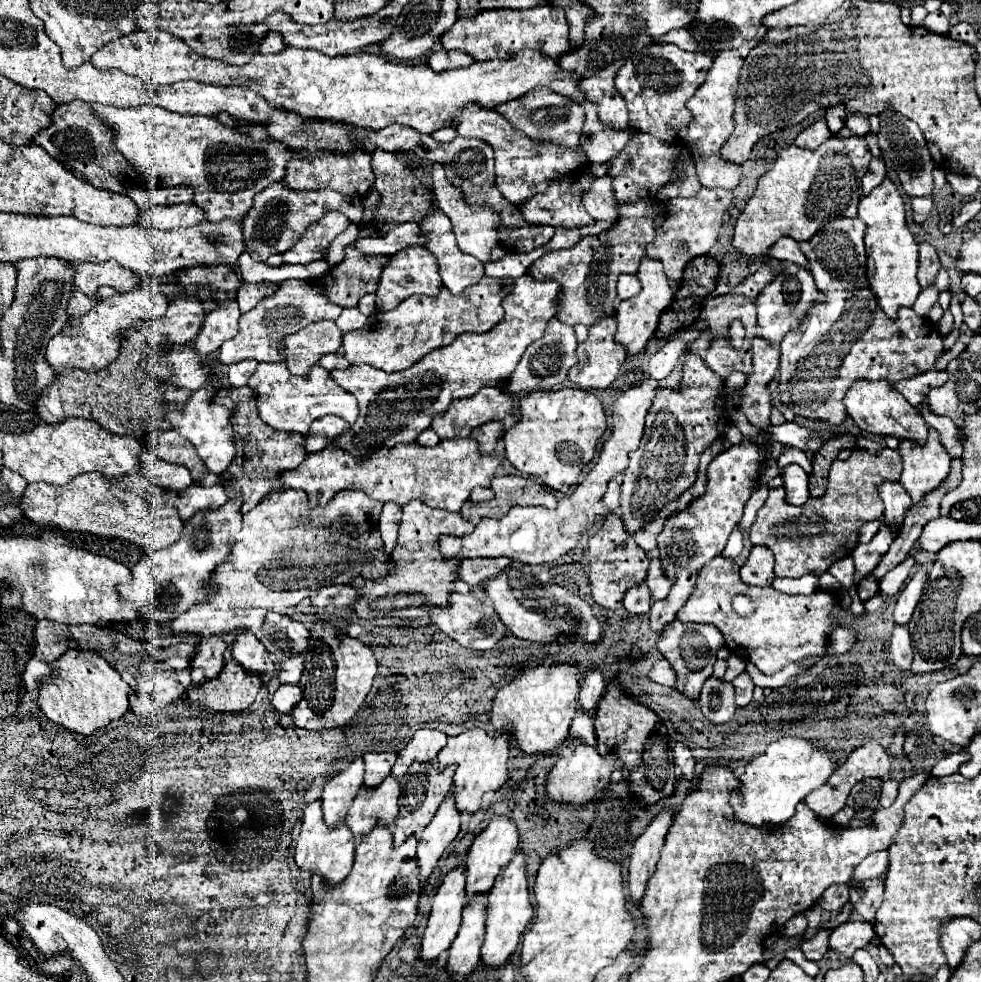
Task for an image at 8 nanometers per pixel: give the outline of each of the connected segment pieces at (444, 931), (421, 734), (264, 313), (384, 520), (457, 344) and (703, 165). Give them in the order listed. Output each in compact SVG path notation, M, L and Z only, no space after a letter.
M464 868L450 870L438 888L432 904L432 912L428 918L428 926L422 934L422 950L420 958L426 964L434 964L444 950L454 942L460 922L462 922L462 906L464 906Z
M422 728L414 734L410 744L398 754L398 764L392 768L392 774L400 778L414 762L432 762L446 744L446 734L432 728Z
M286 280L278 290L260 300L248 314L240 316L240 330L236 338L228 340L220 348L220 362L236 364L240 360L256 362L284 362L284 338L288 334L300 332L304 326L320 320L336 320L342 312L342 306L336 306L328 300L326 290L316 280Z
M384 504L384 510L378 520L380 536L384 542L384 554L392 554L392 550L396 548L398 524L400 524L400 506L398 504Z
M524 274L522 278L516 280L512 296L508 296L508 300L504 300L506 316L496 328L492 328L492 332L486 332L486 334L464 332L464 334L456 336L456 340L448 348L438 348L436 352L430 352L428 356L424 356L424 360L420 360L420 364L412 364L412 368L406 368L404 372L396 372L396 374L380 372L378 368L372 368L366 364L330 372L332 378L336 380L336 384L340 384L346 392L350 392L358 398L358 406L360 406L358 420L354 422L354 426L348 432L344 432L344 436L340 436L336 440L336 446L344 448L344 452L348 452L352 456L368 456L368 452L374 452L376 448L384 448L384 446L394 448L396 444L400 444L404 440L416 440L420 432L430 428L434 416L440 416L448 410L452 400L470 398L484 386L496 386L502 378L506 378L514 372L524 350L534 340L544 336L548 320L554 318L558 312L558 294L560 294L560 284L556 280L536 280L534 276Z
M734 50L720 52L714 58L714 66L708 70L704 84L696 90L696 96L692 96L692 100L688 100L688 110L694 114L694 120L688 126L684 144L696 164L696 174L704 188L734 190L742 178L740 166L734 162L728 162L720 156L722 146L734 132L734 102L736 102L736 90L738 90L742 62L744 62L742 56Z

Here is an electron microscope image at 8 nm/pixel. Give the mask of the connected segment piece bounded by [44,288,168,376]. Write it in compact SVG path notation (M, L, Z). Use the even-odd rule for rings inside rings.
M138 288L136 292L126 294L114 294L108 300L98 302L88 314L70 318L64 332L50 338L46 348L46 362L54 370L54 374L64 374L66 370L78 368L84 372L100 372L110 362L116 360L120 350L120 338L124 332L138 320L150 320L150 318L162 318L168 308L168 302L162 292Z

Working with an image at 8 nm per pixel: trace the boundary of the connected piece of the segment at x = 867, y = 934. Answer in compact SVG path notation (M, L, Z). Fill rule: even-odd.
M846 922L832 930L828 948L832 952L846 952L848 948L864 948L870 938L874 938L874 928L870 922Z

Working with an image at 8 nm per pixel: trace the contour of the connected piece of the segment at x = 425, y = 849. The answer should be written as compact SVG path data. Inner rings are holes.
M448 796L418 840L416 860L420 866L422 884L426 884L428 876L438 866L438 860L442 858L444 850L454 842L458 830L460 830L460 812L452 808L452 796Z

